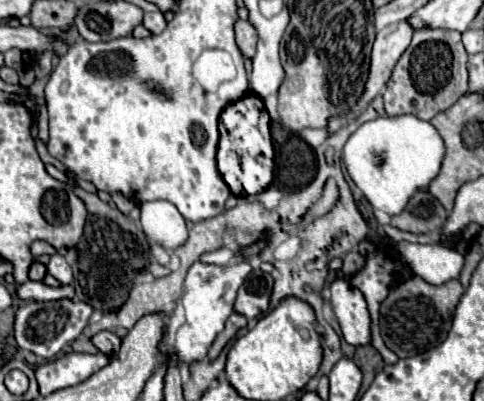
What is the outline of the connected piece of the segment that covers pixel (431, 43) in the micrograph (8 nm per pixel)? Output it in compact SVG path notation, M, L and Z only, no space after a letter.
M422 29L412 37L410 47L398 59L390 81L386 83L384 107L388 115L412 113L418 119L432 119L434 115L452 107L468 91L468 53L462 47L458 31Z

